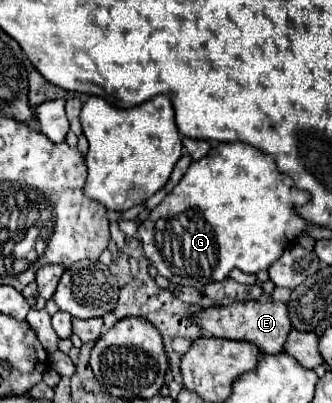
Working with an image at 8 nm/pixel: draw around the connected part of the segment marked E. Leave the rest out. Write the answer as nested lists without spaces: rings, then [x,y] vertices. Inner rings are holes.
[[[241,301],[223,307],[207,307],[199,317],[195,317],[195,325],[199,325],[207,335],[221,337],[221,339],[235,339],[235,341],[251,341],[263,353],[281,353],[283,341],[291,331],[291,323],[287,317],[287,307],[281,301]]]

